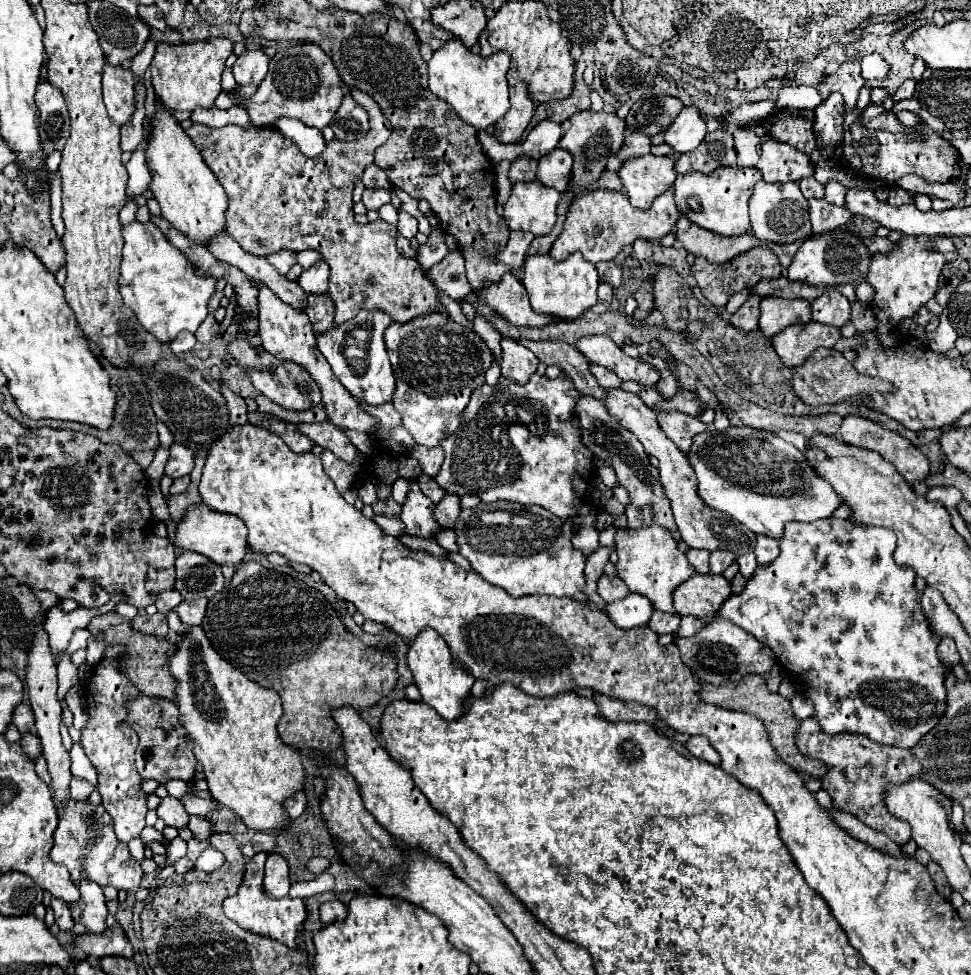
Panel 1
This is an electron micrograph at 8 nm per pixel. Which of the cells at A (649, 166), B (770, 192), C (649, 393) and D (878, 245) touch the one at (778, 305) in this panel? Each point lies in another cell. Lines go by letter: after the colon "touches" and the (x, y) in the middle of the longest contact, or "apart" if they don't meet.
A: apart
B: apart
C: apart
D: apart

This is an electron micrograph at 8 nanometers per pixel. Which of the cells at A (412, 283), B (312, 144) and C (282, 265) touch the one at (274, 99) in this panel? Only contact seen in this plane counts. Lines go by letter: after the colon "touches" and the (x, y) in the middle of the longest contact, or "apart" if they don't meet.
A: touches (262, 126)
B: touches (297, 119)
C: apart

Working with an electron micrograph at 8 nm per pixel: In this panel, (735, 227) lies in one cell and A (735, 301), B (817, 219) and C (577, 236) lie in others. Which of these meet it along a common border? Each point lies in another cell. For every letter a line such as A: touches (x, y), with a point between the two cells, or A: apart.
A: apart
B: apart
C: touches (674, 201)

